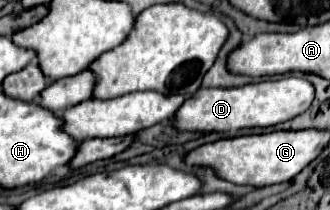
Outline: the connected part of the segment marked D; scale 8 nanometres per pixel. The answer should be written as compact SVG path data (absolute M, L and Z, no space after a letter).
M283 77L277 81L263 81L231 89L199 89L195 97L187 99L175 115L175 127L179 131L203 131L203 133L227 133L245 127L271 127L289 121L313 103L313 83L303 77Z

